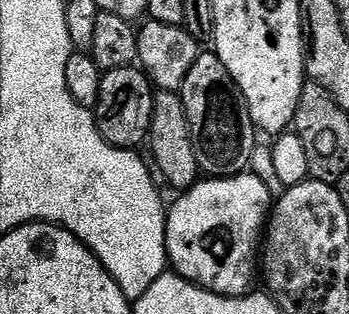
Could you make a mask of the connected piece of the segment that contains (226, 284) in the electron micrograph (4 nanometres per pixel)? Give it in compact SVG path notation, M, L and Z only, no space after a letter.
M248 170L240 176L220 176L218 178L203 178L198 183L192 185L190 189L182 194L176 195L175 205L167 208L167 247L165 255L171 259L174 275L184 276L189 283L195 284L199 288L209 290L218 296L246 296L252 291L251 283L257 280L257 265L261 260L261 237L264 235L269 213L273 207L273 195L267 189L267 184L259 176L254 176L254 171Z

